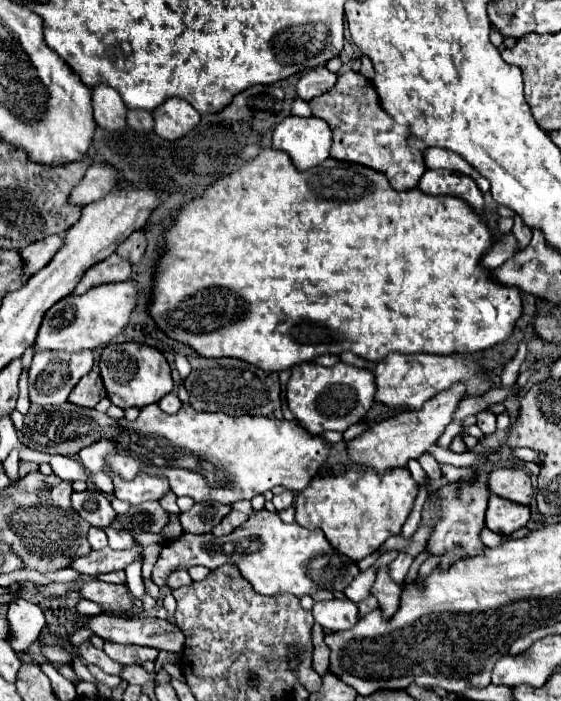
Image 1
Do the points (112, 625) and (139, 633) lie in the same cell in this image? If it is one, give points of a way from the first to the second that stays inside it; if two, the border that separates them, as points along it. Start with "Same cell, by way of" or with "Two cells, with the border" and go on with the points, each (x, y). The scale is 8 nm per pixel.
Same cell, by way of (135, 630)

